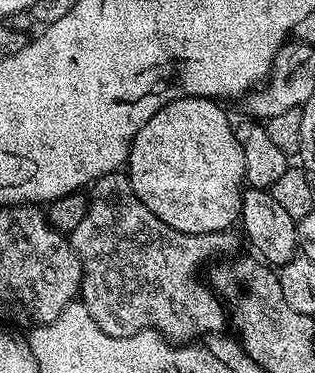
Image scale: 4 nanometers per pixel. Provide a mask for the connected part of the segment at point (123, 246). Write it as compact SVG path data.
M122 170L96 179L89 191L87 212L69 238L83 270L81 301L89 309L93 321L114 339L124 339L142 331L155 331L164 339L187 345L199 341L210 331L219 331L229 323L229 315L218 295L206 282L199 280L199 266L206 259L226 256L235 247L230 230L214 231L204 235L181 233L173 225L165 225L157 213L149 213L133 193L131 182Z

